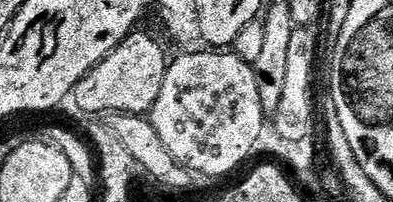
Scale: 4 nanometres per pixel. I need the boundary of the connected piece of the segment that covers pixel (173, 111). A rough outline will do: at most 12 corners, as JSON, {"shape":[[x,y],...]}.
{"shape":[[234,52],[170,59],[149,111],[215,180],[263,138],[261,79]]}

